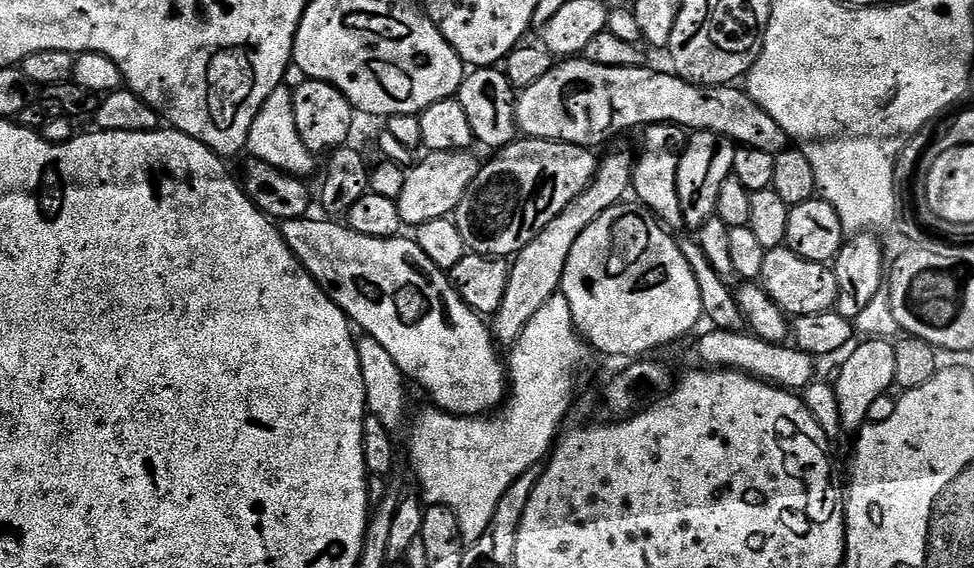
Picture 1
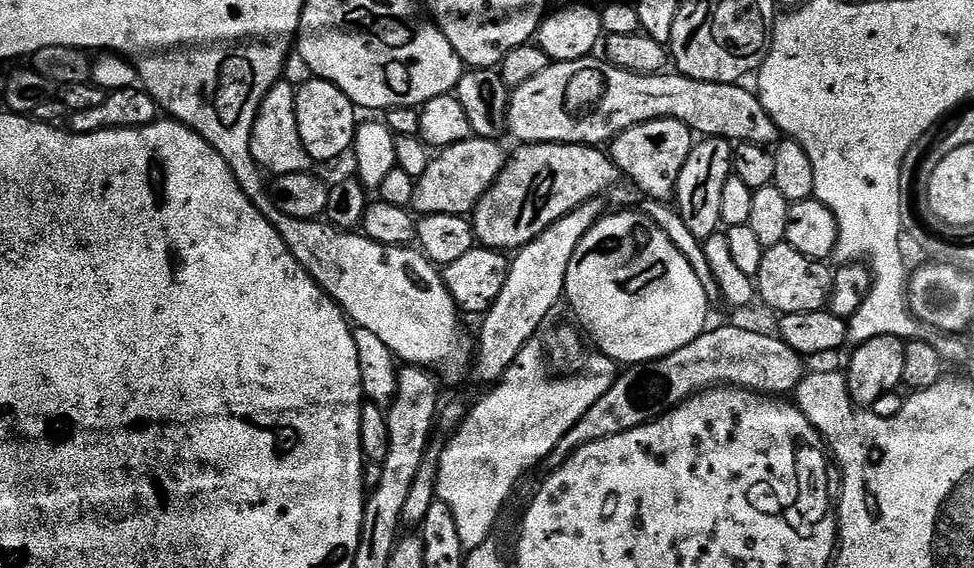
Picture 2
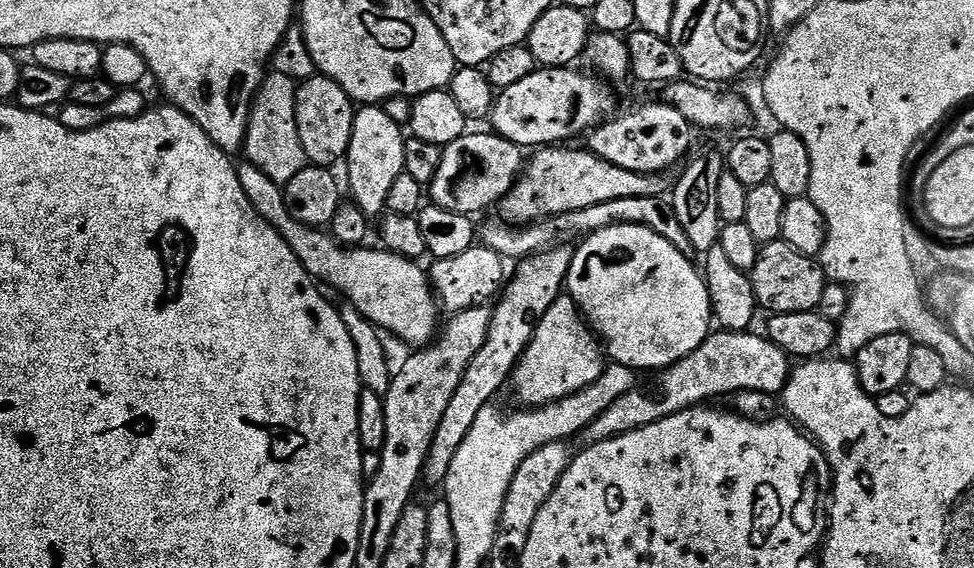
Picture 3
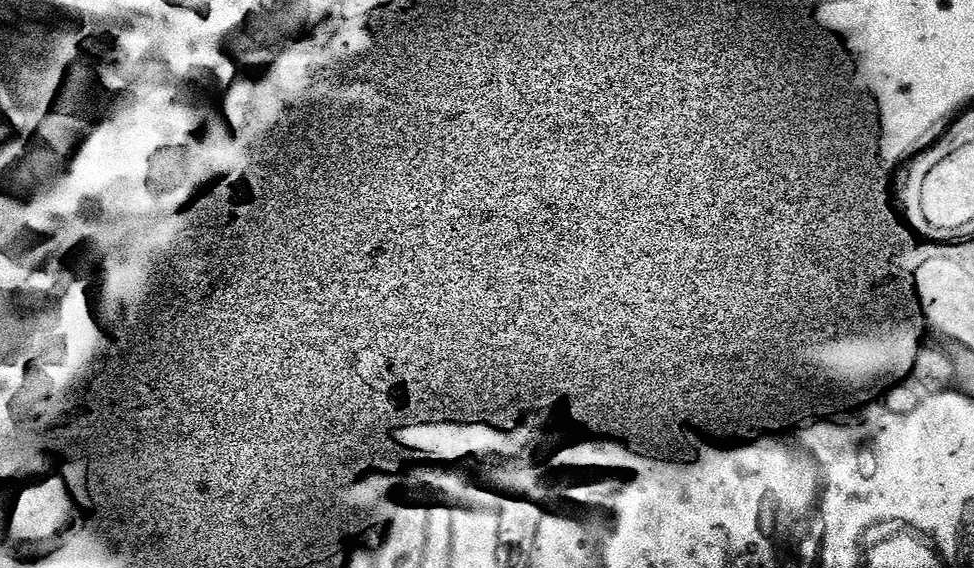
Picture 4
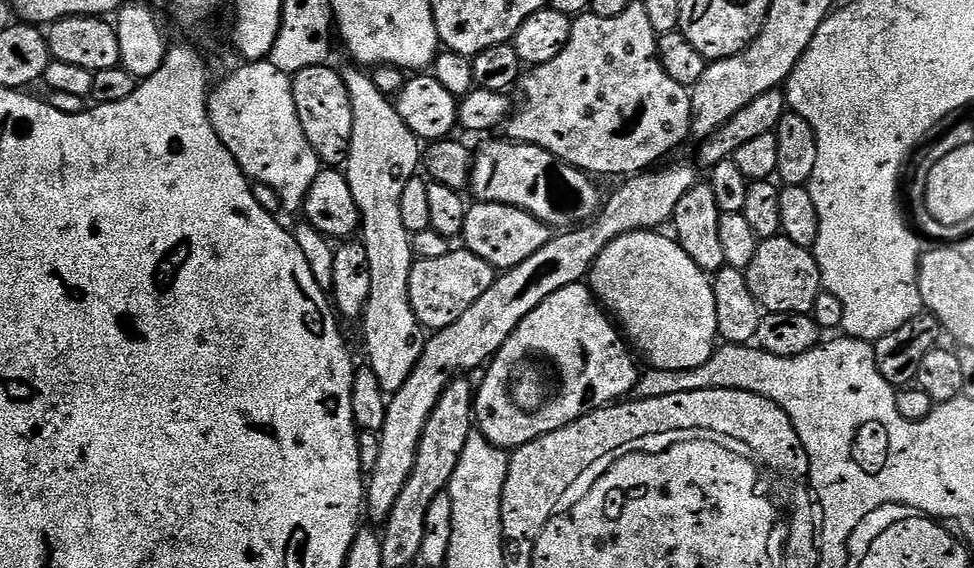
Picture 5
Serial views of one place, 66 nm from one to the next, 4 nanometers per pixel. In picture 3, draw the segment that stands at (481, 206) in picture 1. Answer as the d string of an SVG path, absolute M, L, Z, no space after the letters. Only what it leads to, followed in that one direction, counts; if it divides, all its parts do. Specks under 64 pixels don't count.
M544 146L535 153L536 156L527 161L526 167L523 172L520 174L520 179L517 180L514 187L509 190L508 193L504 196L503 200L499 201L498 212L499 219L503 220L504 223L510 224L513 226L527 226L529 224L536 224L540 220L547 220L550 216L557 216L563 212L569 212L570 210L582 210L586 206L598 206L602 202L614 202L614 198L654 198L655 196L668 196L671 193L672 189L676 187L676 181L678 179L677 173L675 171L669 170L666 172L655 172L647 176L646 174L638 174L634 170L622 170L622 166L614 166L614 162L606 162L602 158L598 158L593 154L593 152L587 150L581 150L579 152L576 148L568 148L572 146Z

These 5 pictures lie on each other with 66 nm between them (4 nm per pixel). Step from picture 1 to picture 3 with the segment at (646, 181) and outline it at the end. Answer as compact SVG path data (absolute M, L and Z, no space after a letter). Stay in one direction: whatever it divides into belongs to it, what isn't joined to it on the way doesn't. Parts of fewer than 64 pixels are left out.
M640 104L629 112L623 112L600 127L591 129L587 137L587 151L606 162L614 162L614 166L622 166L622 170L634 170L649 176L675 169L675 164L691 150L694 135L692 123L682 116L682 110L672 104Z

